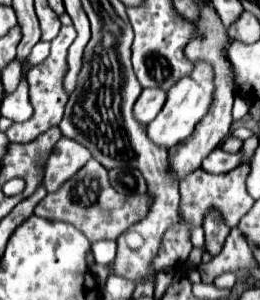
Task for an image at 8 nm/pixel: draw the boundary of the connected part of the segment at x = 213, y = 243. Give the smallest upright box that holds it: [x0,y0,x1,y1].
[204,213,230,257]

